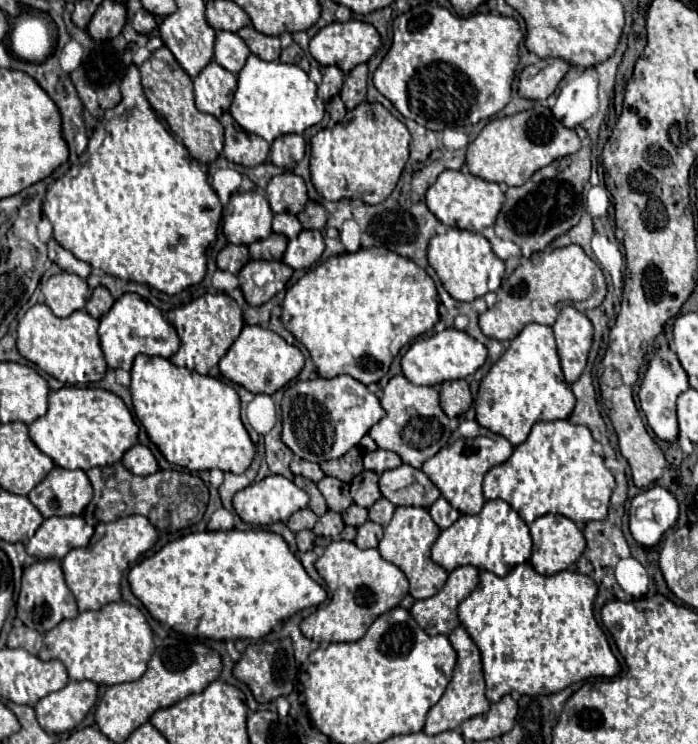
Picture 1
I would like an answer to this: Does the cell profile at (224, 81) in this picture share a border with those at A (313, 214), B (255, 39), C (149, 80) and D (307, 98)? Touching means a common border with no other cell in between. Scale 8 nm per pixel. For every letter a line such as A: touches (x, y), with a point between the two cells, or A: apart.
A: apart
B: apart
C: touches (195, 103)
D: touches (233, 93)

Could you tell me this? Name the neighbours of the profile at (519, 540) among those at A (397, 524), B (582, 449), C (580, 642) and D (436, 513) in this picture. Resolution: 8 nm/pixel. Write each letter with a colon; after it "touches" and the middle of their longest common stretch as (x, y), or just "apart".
A: touches (431, 557)
B: touches (511, 508)
C: touches (506, 574)
D: touches (451, 523)

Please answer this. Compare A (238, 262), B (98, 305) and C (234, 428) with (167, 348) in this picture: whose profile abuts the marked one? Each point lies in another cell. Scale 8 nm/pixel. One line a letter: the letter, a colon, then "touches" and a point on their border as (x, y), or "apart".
A: apart
B: touches (107, 311)
C: touches (148, 355)

